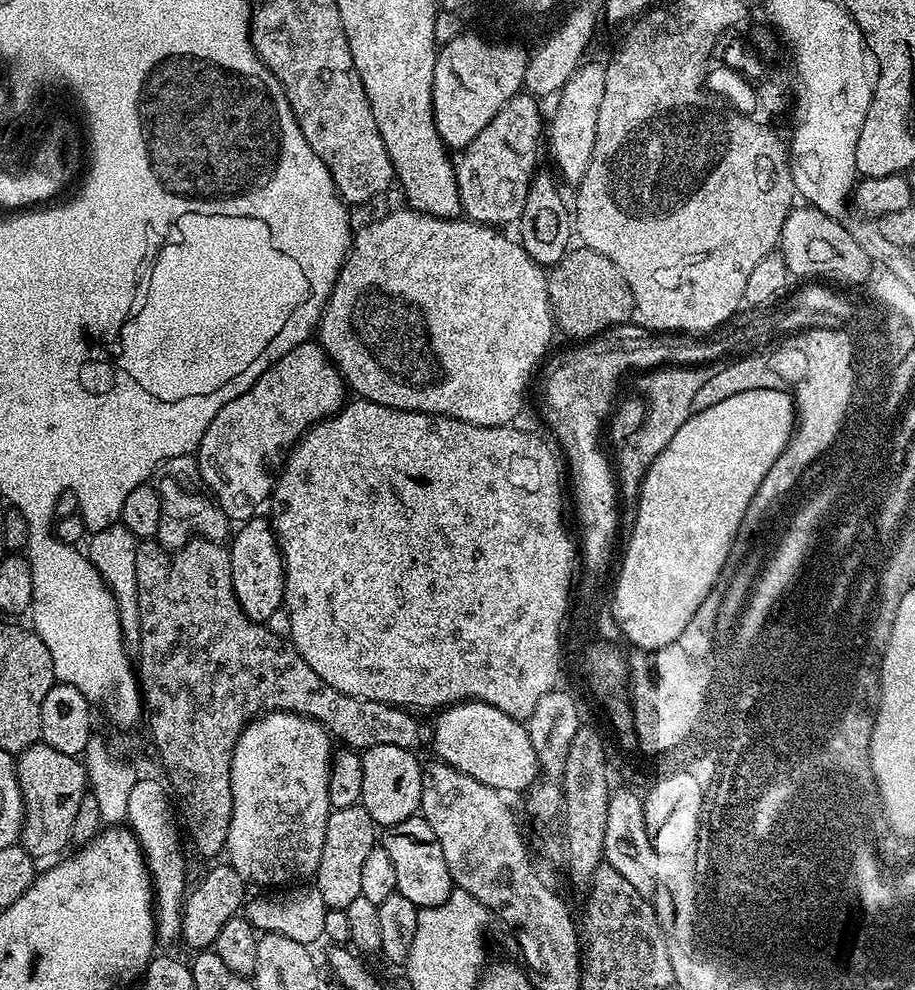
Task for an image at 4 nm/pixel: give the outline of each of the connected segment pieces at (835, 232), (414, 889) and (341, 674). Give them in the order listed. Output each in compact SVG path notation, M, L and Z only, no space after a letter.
M811 206L793 207L792 212L782 226L782 234L778 245L778 250L786 258L786 266L791 270L793 277L808 276L804 278L815 278L820 282L836 281L842 285L860 280L864 273L869 273L868 260L865 259L864 252L861 252L861 249L862 246L858 246L858 242L854 242L854 238L837 220L822 214L822 210Z
M417 814L406 818L406 822L383 829L382 846L386 854L390 854L390 862L394 862L396 891L402 894L402 898L410 898L419 909L442 906L446 898L450 898L454 885L442 854L442 845L423 816Z
M356 398L356 399L353 399L353 401L354 401L354 402L353 402L353 404L352 404L352 401L351 401L351 402L348 402L348 403L345 403L345 405L344 405L344 407L343 407L343 408L341 408L341 409L340 409L340 411L339 411L339 412L335 412L335 414L334 414L334 415L332 415L332 416L327 416L327 417L326 417L326 418L325 418L325 419L324 419L324 420L319 420L319 421L318 421L318 423L316 423L316 425L315 425L315 426L314 426L314 427L312 427L312 428L309 428L309 429L308 429L308 431L307 431L307 432L305 432L305 433L304 433L304 435L303 435L303 436L301 436L301 437L300 437L300 439L299 439L299 440L297 440L297 441L296 441L296 445L295 445L295 446L294 446L294 447L293 447L293 448L292 448L292 451L291 451L291 452L289 452L289 453L288 453L288 455L287 455L287 457L286 457L286 459L285 459L285 461L284 461L284 463L283 463L283 465L282 465L282 471L281 471L281 472L280 472L280 473L279 473L279 475L277 475L277 476L276 476L276 477L275 477L275 480L274 480L274 487L273 487L273 489L272 489L272 494L271 494L271 497L270 497L270 508L271 508L271 504L272 504L272 516L271 516L271 515L270 515L270 523L271 523L271 526L272 526L272 531L273 531L273 532L275 532L275 534L276 534L276 542L277 542L277 544L279 544L279 545L280 545L280 553L281 553L281 554L282 554L282 558L283 558L283 559L284 559L284 603L283 603L283 605L282 605L282 607L283 607L283 608L284 608L284 609L285 609L285 611L287 611L287 612L288 612L288 614L289 614L289 616L290 616L290 630L289 630L289 637L290 637L290 642L291 642L291 643L292 643L292 644L293 644L293 645L294 645L294 646L295 646L295 647L296 647L296 649L297 649L297 650L298 650L298 654L302 654L302 658L306 658L306 662L310 662L310 670L314 670L314 674L318 674L318 678L322 678L322 679L323 679L323 680L325 680L325 681L326 681L326 682L330 682L330 686L334 686L334 690L342 690L342 694L350 694L350 695L351 695L351 696L353 696L353 697L354 697L354 698L366 698L366 699L367 699L367 700L373 700L373 701L374 701L374 702L386 702L386 703L387 703L387 704L399 704L399 705L401 705L401 706L403 706L403 707L405 707L405 708L407 708L407 709L409 709L409 710L417 710L417 709L416 709L416 708L436 708L436 709L435 709L435 710L440 710L440 709L443 709L443 708L444 708L444 707L445 707L445 706L451 706L451 705L454 705L454 704L459 704L459 703L461 703L461 702L463 702L463 701L465 701L465 700L477 700L477 701L478 701L478 702L482 702L482 703L483 703L483 704L489 704L489 705L490 705L490 706L494 706L494 707L495 707L495 708L497 708L497 709L498 709L498 710L502 710L502 714L510 714L510 718L514 718L514 719L515 719L515 720L518 720L518 721L521 721L521 722L526 722L526 721L528 721L528 720L529 720L529 719L530 719L530 717L531 717L531 715L532 715L532 714L534 714L534 708L535 708L535 707L536 707L536 706L537 706L537 705L538 705L538 702L539 702L539 700L540 700L540 699L542 699L542 698L545 698L545 696L547 696L547 694L548 694L548 692L551 692L551 690L553 690L553 689L555 689L555 688L556 688L556 687L557 687L557 684L558 684L558 682L556 682L556 680L558 680L558 679L561 679L561 676L562 676L562 672L561 672L561 671L559 671L559 670L558 670L558 669L556 669L556 653L557 653L557 652L559 652L559 650L557 650L557 649L556 649L556 623L557 623L557 621L560 621L560 618L561 618L561 613L562 613L562 608L558 608L558 610L556 610L556 608L552 608L552 600L548 600L548 576L556 576L556 574L560 574L560 572L562 572L562 570L566 570L566 568L568 568L568 562L570 562L570 560L572 560L572 551L571 551L571 544L569 544L569 542L568 542L568 540L564 540L564 530L563 530L563 529L562 529L562 527L561 527L561 526L560 526L560 520L559 520L559 500L560 500L560 499L561 499L561 498L562 498L562 497L563 497L563 496L565 496L565 495L566 495L566 488L564 488L564 484L563 484L563 482L562 482L562 481L560 481L560 464L561 464L561 461L560 461L560 460L559 460L559 459L558 459L558 456L557 456L557 460L558 460L558 461L556 461L556 456L555 456L555 454L554 454L554 453L552 453L552 452L551 452L551 450L550 450L550 449L548 449L548 444L547 444L547 442L546 442L546 441L544 441L544 440L543 440L543 438L542 438L542 437L540 437L540 436L535 436L535 434L534 434L534 432L535 432L535 431L532 431L532 430L521 430L521 429L520 429L520 428L519 428L519 427L516 427L516 426L505 426L505 427L503 427L503 428L491 428L491 427L490 427L490 426L474 426L474 425L473 425L473 424L467 424L467 423L466 423L466 422L462 422L462 421L461 421L461 420L455 420L455 419L454 419L454 418L450 418L450 417L449 417L449 416L431 416L431 414L429 414L429 413L428 413L428 412L407 412L407 411L406 411L406 410L398 410L398 409L397 409L397 408L391 408L391 407L390 407L390 406L382 406L382 405L381 405L381 404L375 404L375 403L374 403L374 402L370 402L370 401L369 401L369 400L362 400L362 399L359 399L359 398Z

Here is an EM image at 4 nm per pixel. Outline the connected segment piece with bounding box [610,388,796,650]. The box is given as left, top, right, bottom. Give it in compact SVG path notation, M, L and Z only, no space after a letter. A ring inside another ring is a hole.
M753 388L746 393L736 394L732 398L725 398L724 401L710 406L710 410L701 412L692 412L688 421L678 430L674 438L670 438L670 444L666 446L662 454L649 468L644 481L641 484L640 500L637 502L637 520L634 522L634 530L631 536L627 537L626 544L628 549L624 552L624 565L620 568L620 577L616 580L616 593L611 593L610 607L611 615L614 617L619 628L619 635L625 640L628 639L636 650L655 650L665 647L672 643L699 609L703 600L718 581L721 579L720 571L724 568L724 563L729 563L731 546L736 536L741 535L740 528L748 516L748 507L758 490L762 486L762 478L766 478L766 470L774 466L778 454L788 444L788 439L792 436L792 430L796 427L796 405L793 404L791 396L788 393L778 390L777 388Z

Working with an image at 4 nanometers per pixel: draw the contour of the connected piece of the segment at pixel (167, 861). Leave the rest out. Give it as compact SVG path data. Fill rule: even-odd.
M144 776L136 780L133 789L130 790L126 824L138 838L140 849L144 852L144 860L148 863L148 873L152 876L157 937L159 937L161 941L179 941L181 939L182 914L184 913L184 899L186 897L186 887L184 888L184 883L188 880L188 864L184 861L184 848L180 845L182 828L178 823L178 812L171 798L169 789L162 780L160 782L154 778L144 778Z

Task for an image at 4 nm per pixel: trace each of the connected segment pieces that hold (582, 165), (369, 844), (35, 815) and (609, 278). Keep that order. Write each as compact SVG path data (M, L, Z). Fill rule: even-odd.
M581 63L574 74L559 89L560 101L556 104L556 113L550 116L547 131L548 144L552 150L552 160L559 179L569 186L582 182L586 166L590 166L590 154L594 154L594 134L598 134L598 106L602 106L602 93L606 90L605 65Z
M363 804L332 808L326 822L325 846L314 875L314 887L322 894L322 902L330 910L346 910L362 890L362 866L370 850L378 847L378 826Z
M41 742L32 744L25 752L19 753L16 760L16 777L24 799L24 825L20 828L18 841L20 847L27 850L33 858L59 857L65 851L63 848L69 847L72 839L70 826L74 826L74 816L78 814L78 806L88 788L88 775L84 772L83 763L77 757L62 754L58 750L54 750L54 746Z
M576 246L554 264L549 271L548 296L557 327L573 341L595 339L635 313L633 294L621 270L610 258L583 246Z

